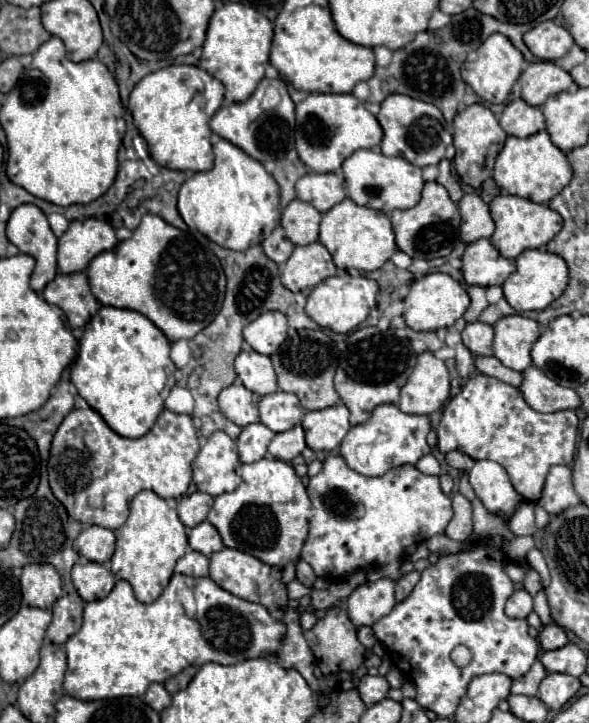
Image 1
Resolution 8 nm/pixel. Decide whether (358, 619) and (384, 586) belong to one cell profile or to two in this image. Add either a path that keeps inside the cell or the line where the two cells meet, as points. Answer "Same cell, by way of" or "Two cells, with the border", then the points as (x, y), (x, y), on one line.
Same cell, by way of (374, 591)

